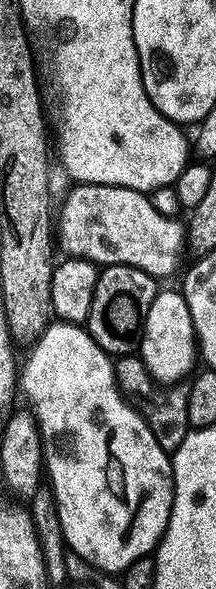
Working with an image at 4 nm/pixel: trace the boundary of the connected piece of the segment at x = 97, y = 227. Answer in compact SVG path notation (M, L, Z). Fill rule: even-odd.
M80 183L69 188L63 198L64 206L60 209L60 225L58 221L58 245L65 249L68 255L83 255L88 259L100 259L104 249L113 253L120 263L140 263L143 257L148 257L146 270L152 278L168 277L180 265L180 252L186 249L186 225L176 217L167 217L156 210L147 196L140 194L139 188L128 189L124 185L105 185Z

